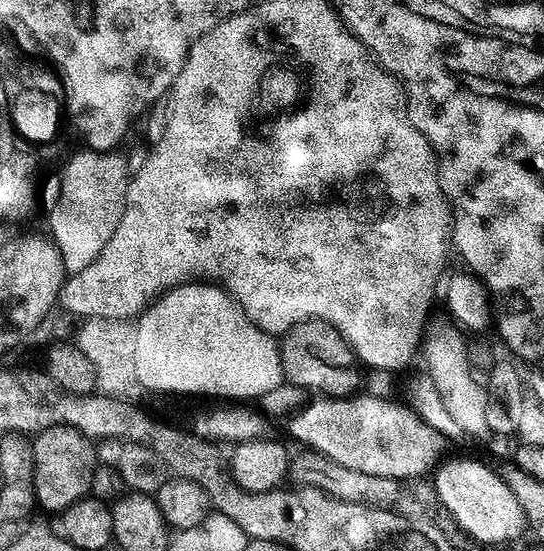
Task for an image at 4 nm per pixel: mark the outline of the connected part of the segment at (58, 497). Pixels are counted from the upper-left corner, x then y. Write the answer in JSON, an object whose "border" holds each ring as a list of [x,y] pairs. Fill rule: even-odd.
{"border":[[[54,426],[34,435],[35,448],[35,500],[38,509],[64,512],[69,507],[88,497],[91,493],[93,476],[97,469],[95,462],[96,443],[86,438],[80,430],[71,426]]]}

